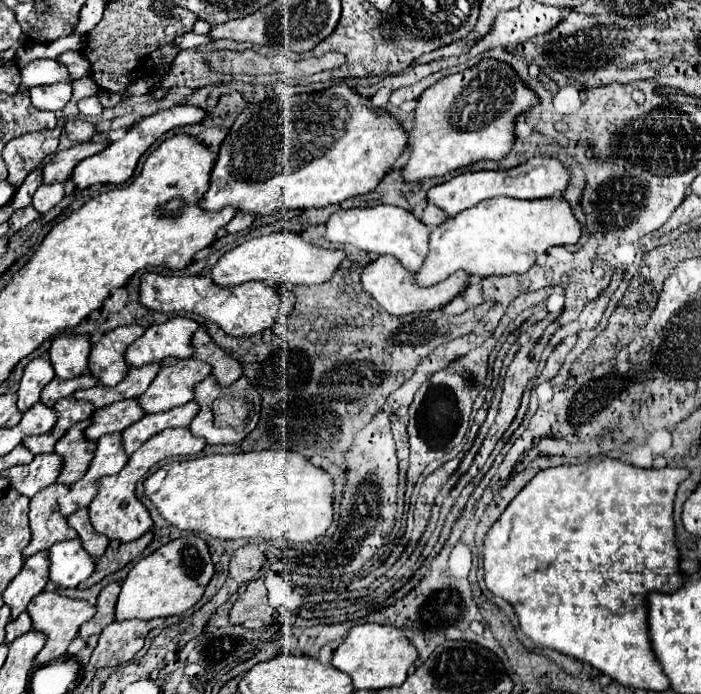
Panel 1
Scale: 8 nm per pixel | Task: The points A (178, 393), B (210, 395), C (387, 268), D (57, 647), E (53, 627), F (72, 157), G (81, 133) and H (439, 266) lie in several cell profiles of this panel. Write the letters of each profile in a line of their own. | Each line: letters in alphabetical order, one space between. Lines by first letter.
A
B
C
D E
F
G
H

